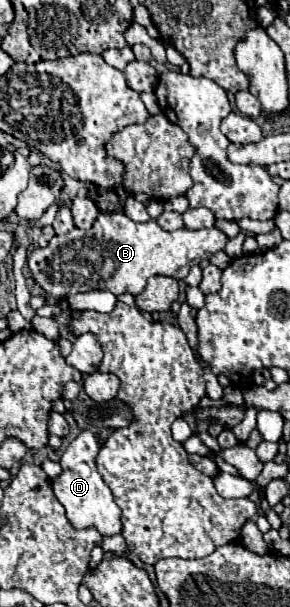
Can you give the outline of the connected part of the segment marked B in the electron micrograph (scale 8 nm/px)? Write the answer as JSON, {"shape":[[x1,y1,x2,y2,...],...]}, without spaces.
{"shape":[[101,212,93,224,93,228,89,230,81,230,81,228,73,228,71,232,63,234,63,236,55,236,45,248,35,248,33,254,29,254,29,268,33,272,35,282,51,296,61,298,63,294,77,294,87,292,87,290,111,290,113,294,123,294,123,292,131,292,131,294,139,294,143,292,147,278,149,276,171,276,175,280,181,280,187,276,189,268,199,264,201,260,207,260,211,254,219,252,225,248,225,244,229,242,229,236,223,234,219,228,203,228,203,230,175,230,175,232,165,232,163,228,159,228,159,224,155,220,149,222,133,222,131,218,127,218,123,212]]}

